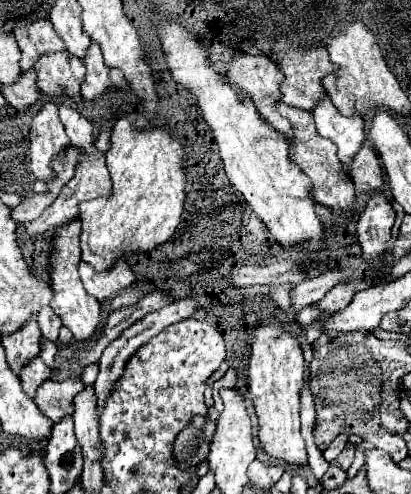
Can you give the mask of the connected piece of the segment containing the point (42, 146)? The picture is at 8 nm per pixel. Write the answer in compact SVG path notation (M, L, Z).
M46 103L32 121L30 131L30 167L36 179L48 183L56 179L52 161L62 157L70 147L70 139L58 117L58 107Z

